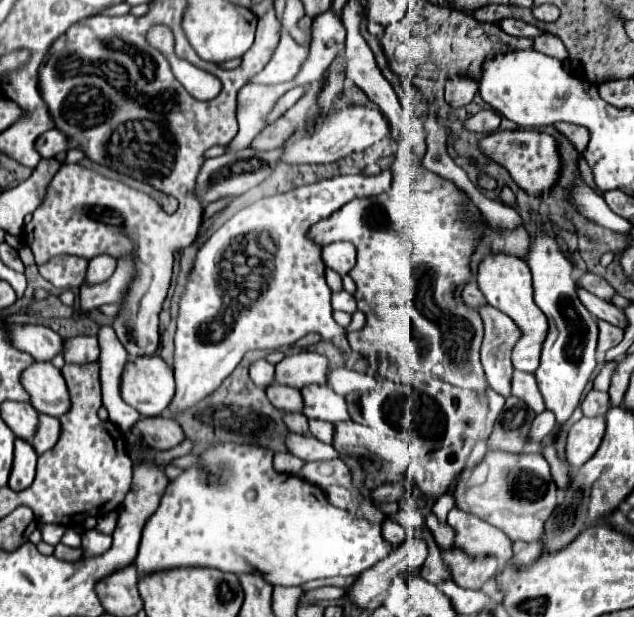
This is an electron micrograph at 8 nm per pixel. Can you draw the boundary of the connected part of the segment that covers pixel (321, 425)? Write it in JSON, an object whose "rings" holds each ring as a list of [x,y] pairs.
{"rings":[[[309,419],[309,427],[311,427],[311,435],[317,437],[323,443],[331,443],[333,441],[333,423],[321,421],[321,419]]]}

